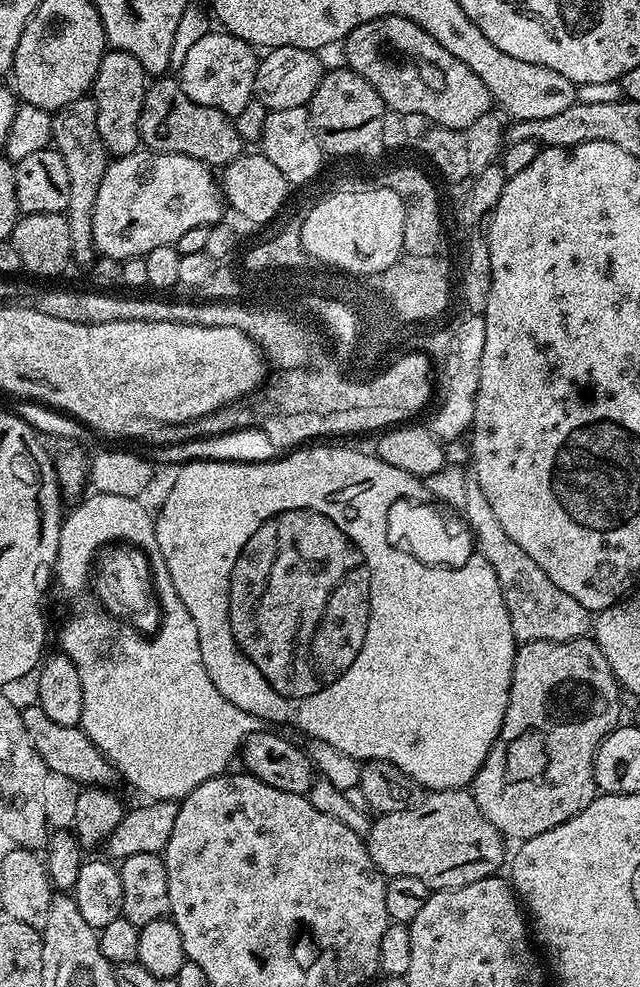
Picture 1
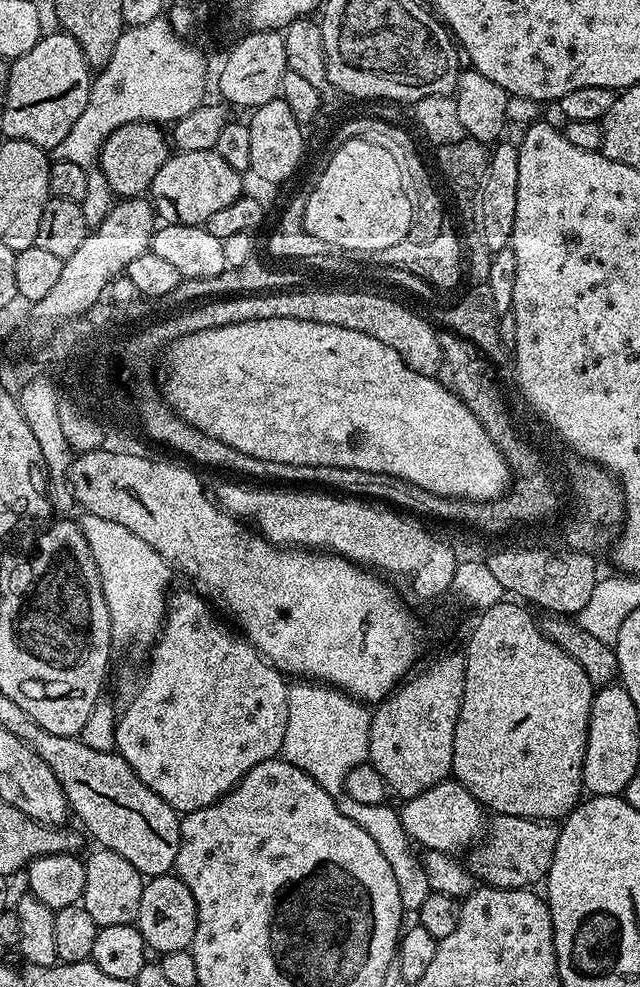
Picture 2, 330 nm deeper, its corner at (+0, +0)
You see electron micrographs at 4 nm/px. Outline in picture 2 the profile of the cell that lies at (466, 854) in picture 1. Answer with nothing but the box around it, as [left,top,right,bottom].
[466,816,559,889]

